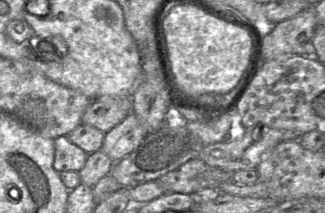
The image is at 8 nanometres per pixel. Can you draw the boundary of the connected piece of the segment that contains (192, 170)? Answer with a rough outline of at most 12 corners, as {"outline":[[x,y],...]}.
{"outline":[[191,159],[156,181],[165,193],[218,188],[233,172]]}

